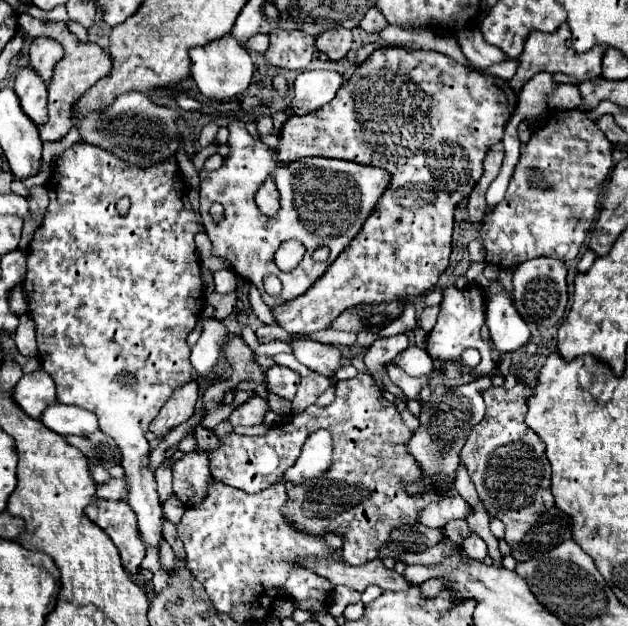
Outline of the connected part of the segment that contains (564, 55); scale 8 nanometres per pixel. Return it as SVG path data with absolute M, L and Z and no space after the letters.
M562 24L558 28L558 32L552 32L552 34L546 34L546 32L532 32L524 44L524 52L522 56L518 58L520 60L520 66L518 66L518 72L516 76L510 80L512 88L516 92L520 92L520 86L530 80L534 74L538 72L550 72L550 74L566 74L572 82L584 82L584 80L594 80L602 74L602 56L604 56L604 46L594 46L592 50L584 52L584 54L578 54L574 48L572 48L572 34L570 34L570 28L568 24Z

